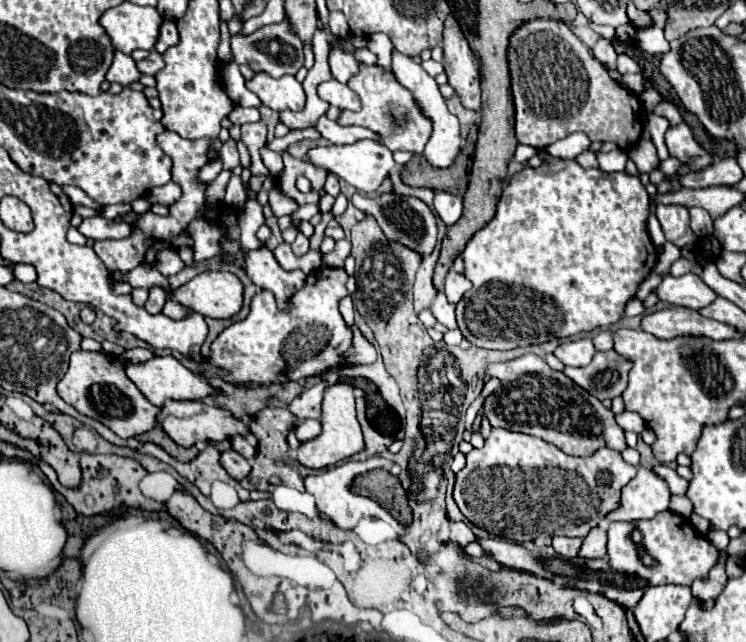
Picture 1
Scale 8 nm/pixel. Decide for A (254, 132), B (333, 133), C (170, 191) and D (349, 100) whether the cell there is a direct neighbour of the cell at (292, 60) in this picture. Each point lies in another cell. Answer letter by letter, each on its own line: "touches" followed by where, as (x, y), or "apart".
A: apart
B: apart
C: apart
D: apart

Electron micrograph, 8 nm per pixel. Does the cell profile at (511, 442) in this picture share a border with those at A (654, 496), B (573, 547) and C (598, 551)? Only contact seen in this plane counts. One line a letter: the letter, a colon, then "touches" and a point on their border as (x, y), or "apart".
A: touches (620, 492)
B: touches (567, 536)
C: touches (592, 528)

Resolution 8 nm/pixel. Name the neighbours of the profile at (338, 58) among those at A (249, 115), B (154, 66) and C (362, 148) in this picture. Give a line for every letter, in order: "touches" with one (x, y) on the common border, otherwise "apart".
A: apart
B: apart
C: apart

